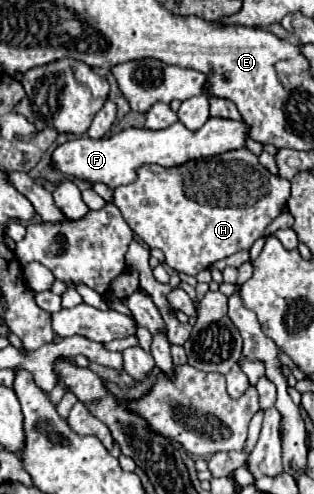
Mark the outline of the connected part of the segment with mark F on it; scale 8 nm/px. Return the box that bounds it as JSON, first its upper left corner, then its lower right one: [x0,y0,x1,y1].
[51,117,249,189]

